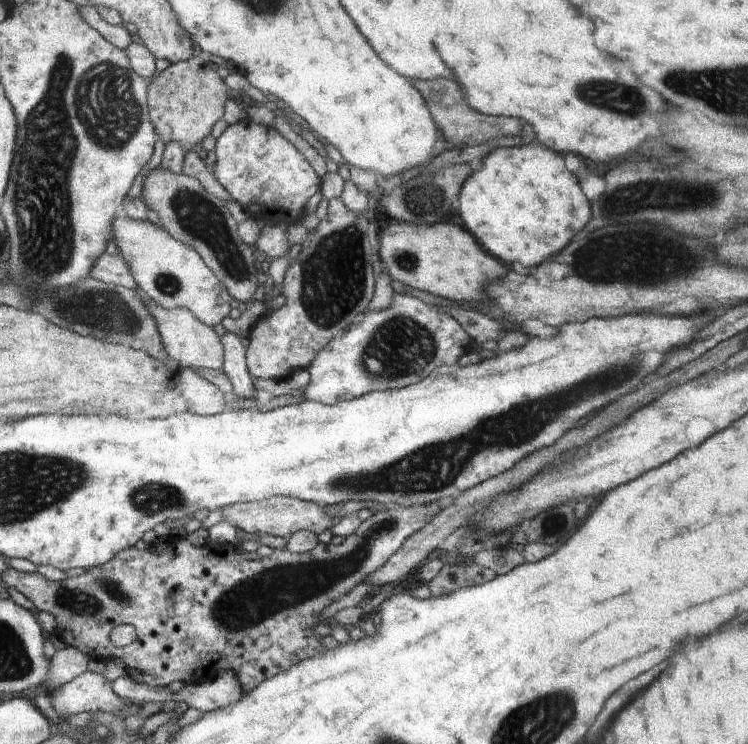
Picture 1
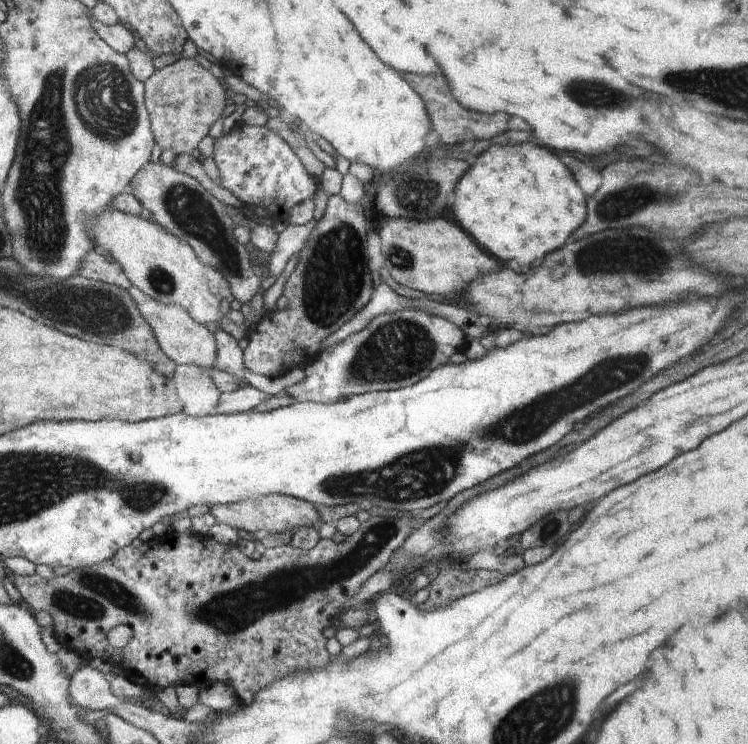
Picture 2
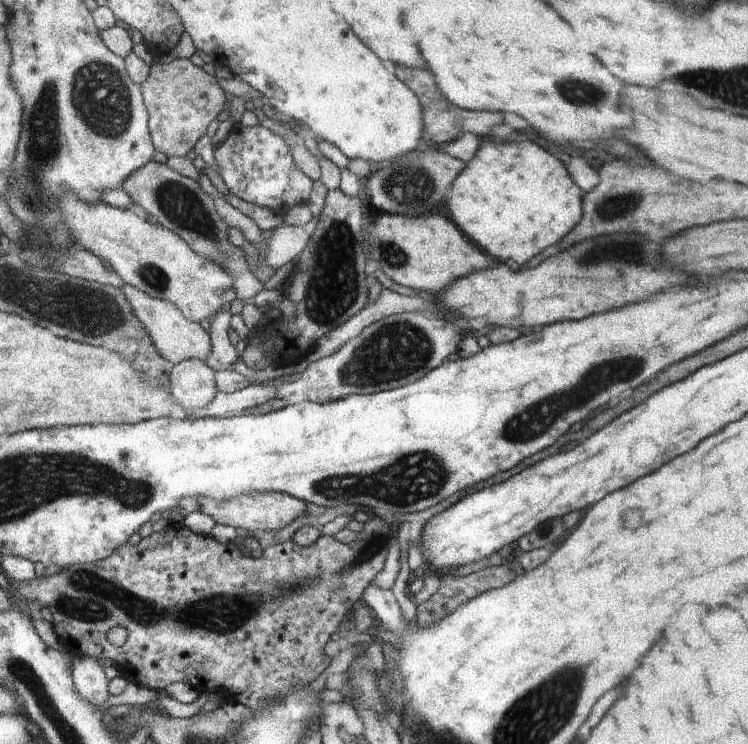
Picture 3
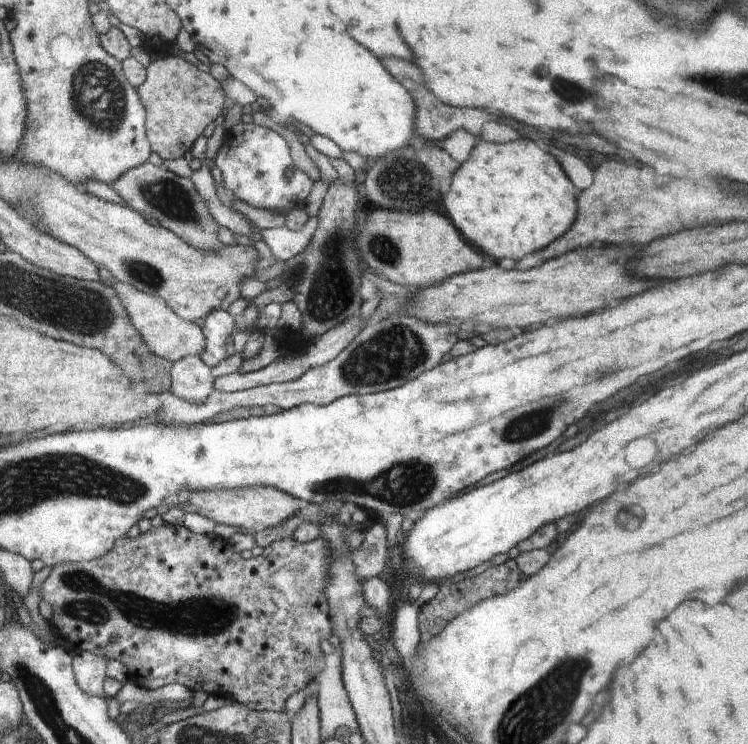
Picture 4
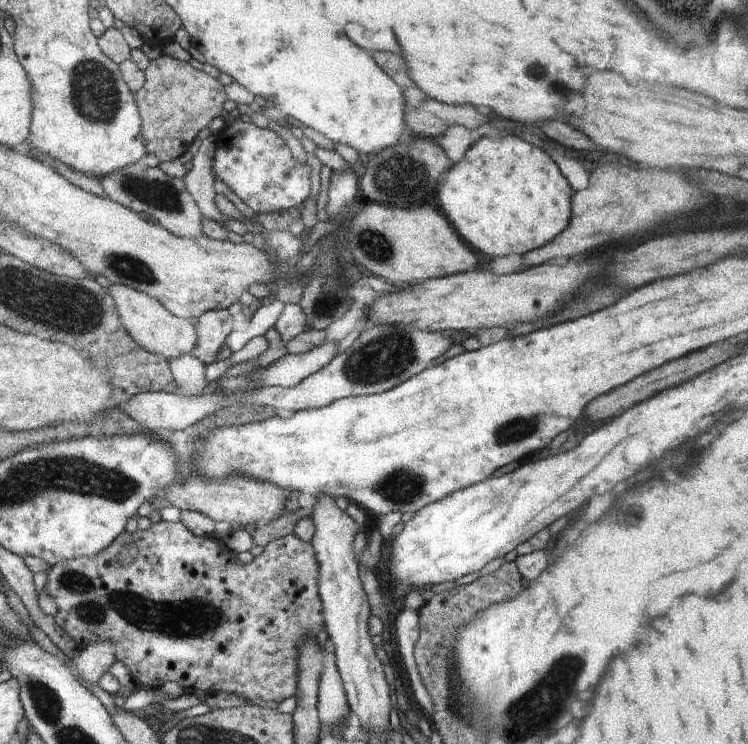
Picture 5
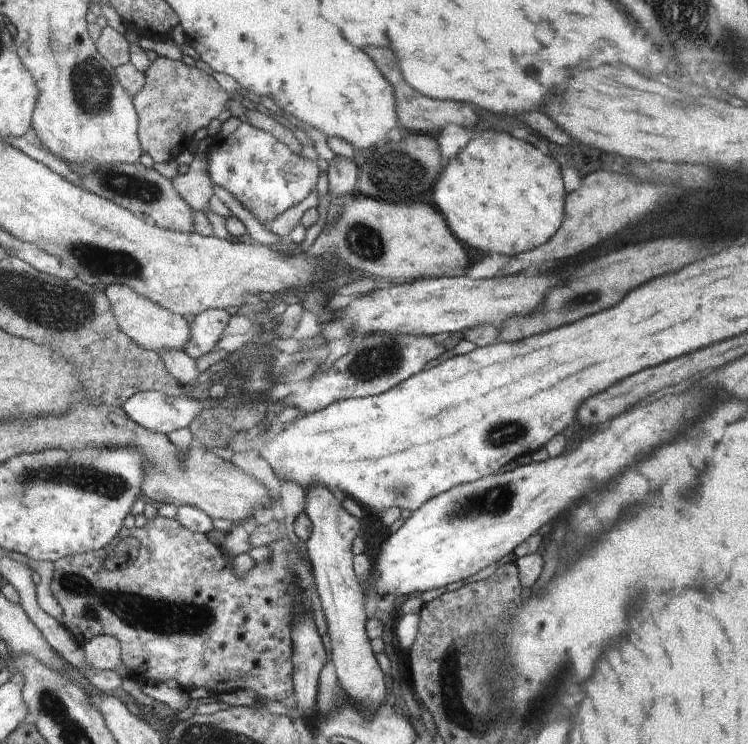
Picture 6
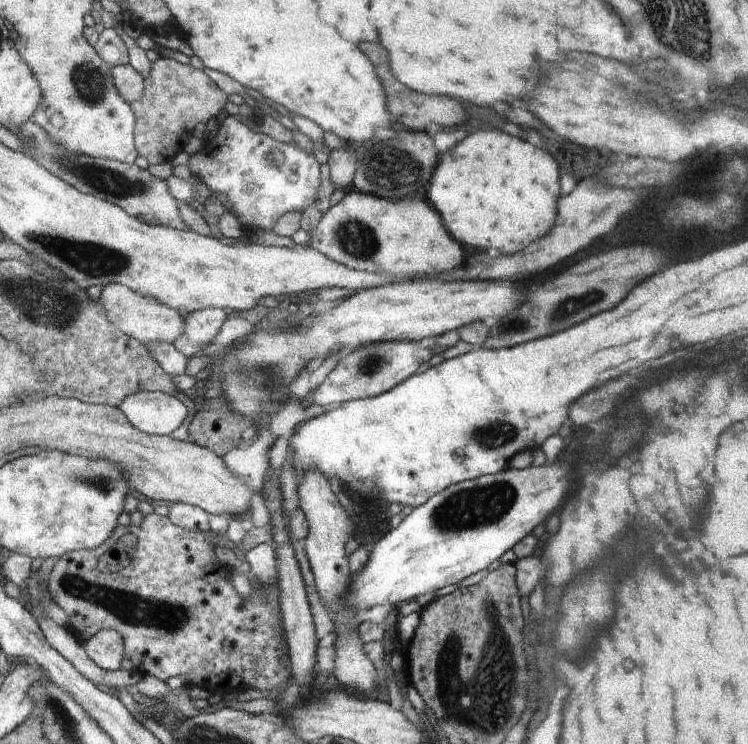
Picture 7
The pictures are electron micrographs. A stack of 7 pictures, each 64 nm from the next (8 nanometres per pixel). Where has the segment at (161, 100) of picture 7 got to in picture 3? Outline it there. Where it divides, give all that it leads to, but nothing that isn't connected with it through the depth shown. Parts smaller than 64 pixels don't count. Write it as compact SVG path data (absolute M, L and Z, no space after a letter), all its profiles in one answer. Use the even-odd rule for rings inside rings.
M178 58L170 63L154 62L148 80L141 84L149 109L149 130L154 146L167 158L186 157L196 142L206 134L210 122L228 107L226 93L216 77L194 65L190 59Z

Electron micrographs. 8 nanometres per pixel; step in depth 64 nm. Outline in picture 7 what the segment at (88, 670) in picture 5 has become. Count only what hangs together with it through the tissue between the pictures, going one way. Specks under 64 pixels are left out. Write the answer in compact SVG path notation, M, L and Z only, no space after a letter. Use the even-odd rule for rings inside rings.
M108 629L85 641L84 650L90 660L107 671L120 669L125 654L122 636L116 630Z

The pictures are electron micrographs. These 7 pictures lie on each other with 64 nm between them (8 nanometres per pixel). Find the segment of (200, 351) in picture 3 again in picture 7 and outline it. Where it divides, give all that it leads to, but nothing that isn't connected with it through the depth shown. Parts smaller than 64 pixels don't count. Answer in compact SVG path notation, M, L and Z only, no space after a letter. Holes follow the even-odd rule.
M120 283L103 285L99 299L105 306L109 321L135 342L145 344L168 342L168 344L172 344L184 329L184 319L179 311L175 311L152 297L136 294L126 285Z

